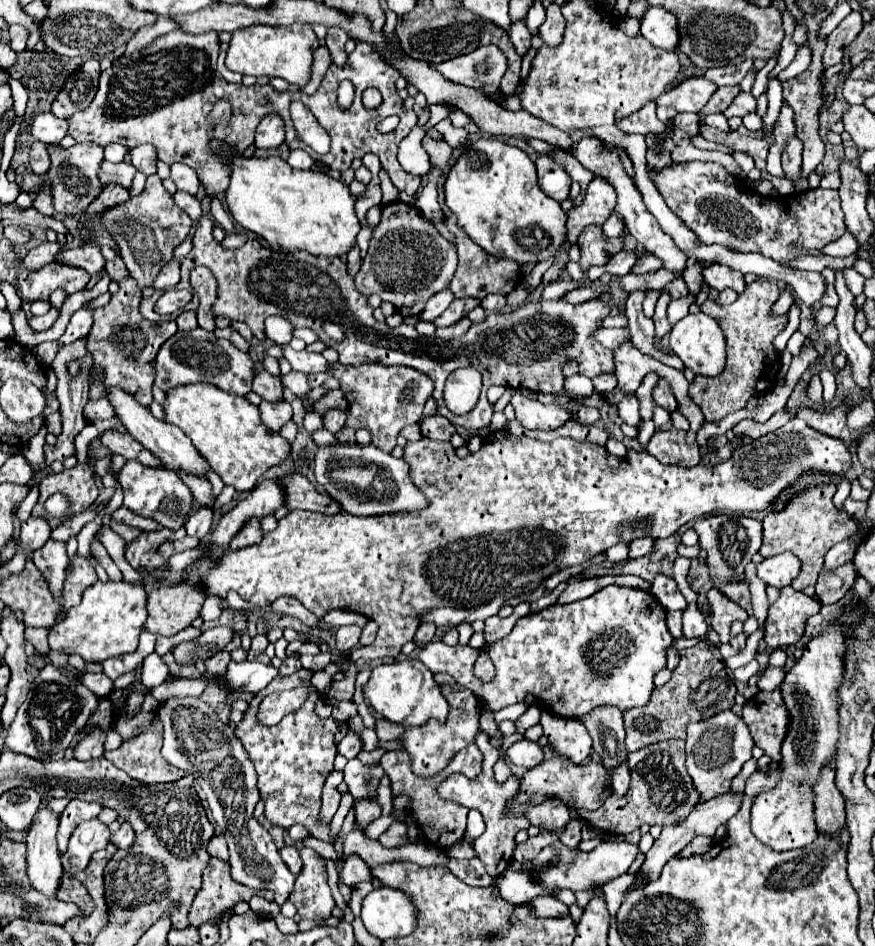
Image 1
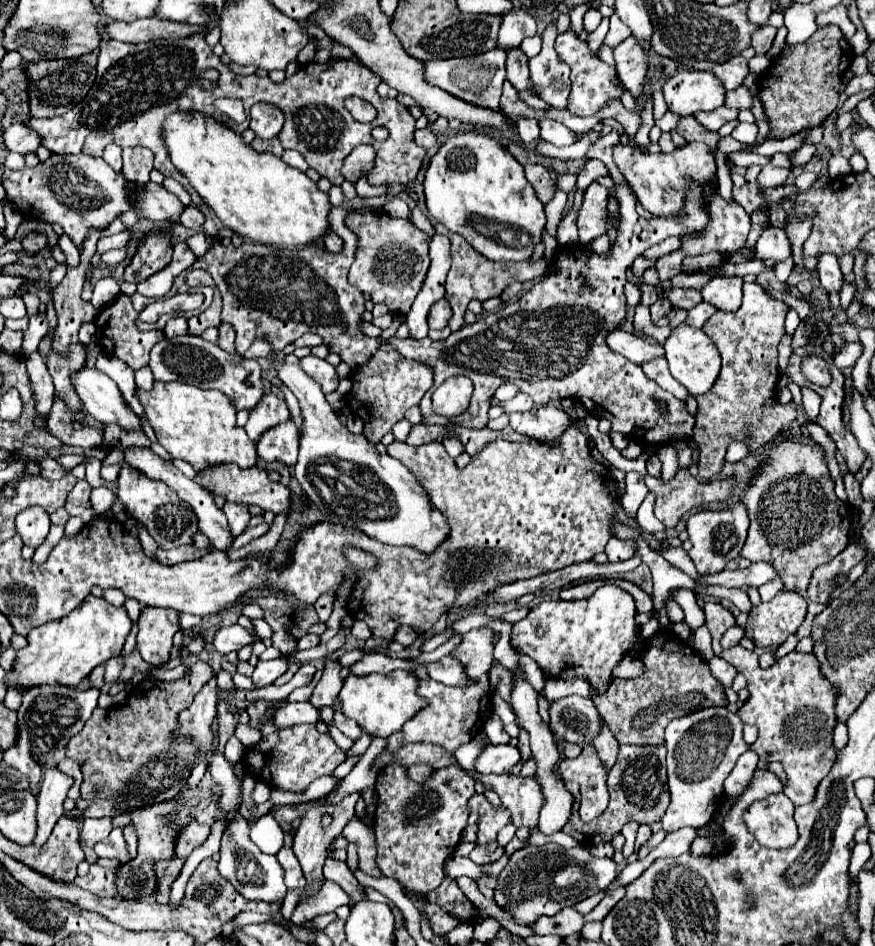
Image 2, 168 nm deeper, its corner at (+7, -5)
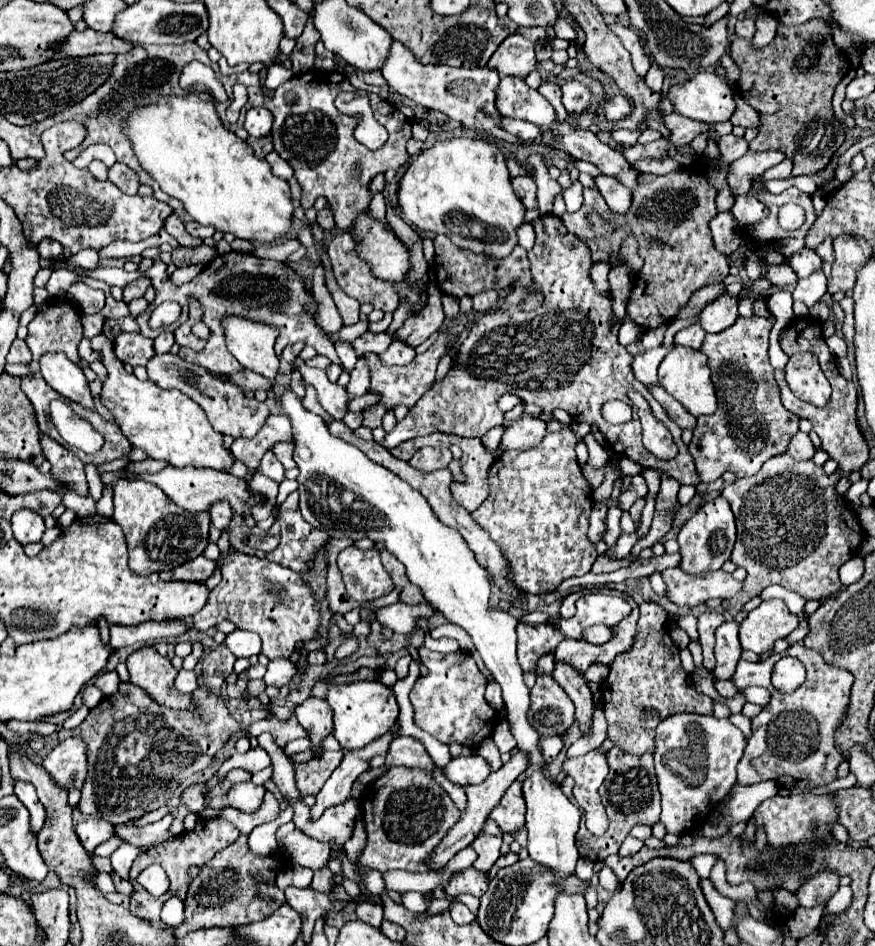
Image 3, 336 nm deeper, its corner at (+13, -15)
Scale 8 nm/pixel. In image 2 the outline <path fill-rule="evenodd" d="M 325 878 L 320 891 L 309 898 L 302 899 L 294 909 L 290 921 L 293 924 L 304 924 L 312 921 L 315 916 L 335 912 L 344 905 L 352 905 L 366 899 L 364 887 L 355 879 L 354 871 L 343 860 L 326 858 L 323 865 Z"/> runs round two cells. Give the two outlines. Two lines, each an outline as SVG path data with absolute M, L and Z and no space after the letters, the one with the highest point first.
M328 857L322 872L326 880L337 882L347 892L348 896L352 898L352 903L366 899L364 887L359 885L359 881L355 879L354 871L350 870L345 861Z
M326 880L320 891L309 898L302 899L294 909L290 921L293 924L304 924L312 921L315 916L335 912L344 905L352 905L352 898L337 884L337 882Z

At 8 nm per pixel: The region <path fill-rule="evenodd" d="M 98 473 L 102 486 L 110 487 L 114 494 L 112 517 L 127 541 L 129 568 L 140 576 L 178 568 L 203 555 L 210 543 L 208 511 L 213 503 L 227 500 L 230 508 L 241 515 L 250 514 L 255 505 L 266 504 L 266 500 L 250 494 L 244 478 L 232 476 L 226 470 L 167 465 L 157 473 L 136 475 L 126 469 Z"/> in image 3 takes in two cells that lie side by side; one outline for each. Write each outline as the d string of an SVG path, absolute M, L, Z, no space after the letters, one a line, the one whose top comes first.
M167 465L166 468L161 469L157 473L130 473L126 469L115 469L115 471L98 472L101 482L104 487L110 487L113 489L118 480L144 480L144 482L150 482L154 486L165 492L169 500L177 504L178 508L184 508L188 512L208 512L209 507L212 507L213 503L219 500L227 500L230 508L234 512L238 512L241 515L248 515L251 513L251 508L255 505L264 505L266 500L254 497L248 491L248 483L244 478L238 478L232 476L226 470L215 470L214 468L177 468L173 465Z
M118 480L113 489L113 521L121 526L128 549L129 568L146 576L178 568L203 555L209 545L211 521L208 512L188 512L178 508L158 486L144 480Z

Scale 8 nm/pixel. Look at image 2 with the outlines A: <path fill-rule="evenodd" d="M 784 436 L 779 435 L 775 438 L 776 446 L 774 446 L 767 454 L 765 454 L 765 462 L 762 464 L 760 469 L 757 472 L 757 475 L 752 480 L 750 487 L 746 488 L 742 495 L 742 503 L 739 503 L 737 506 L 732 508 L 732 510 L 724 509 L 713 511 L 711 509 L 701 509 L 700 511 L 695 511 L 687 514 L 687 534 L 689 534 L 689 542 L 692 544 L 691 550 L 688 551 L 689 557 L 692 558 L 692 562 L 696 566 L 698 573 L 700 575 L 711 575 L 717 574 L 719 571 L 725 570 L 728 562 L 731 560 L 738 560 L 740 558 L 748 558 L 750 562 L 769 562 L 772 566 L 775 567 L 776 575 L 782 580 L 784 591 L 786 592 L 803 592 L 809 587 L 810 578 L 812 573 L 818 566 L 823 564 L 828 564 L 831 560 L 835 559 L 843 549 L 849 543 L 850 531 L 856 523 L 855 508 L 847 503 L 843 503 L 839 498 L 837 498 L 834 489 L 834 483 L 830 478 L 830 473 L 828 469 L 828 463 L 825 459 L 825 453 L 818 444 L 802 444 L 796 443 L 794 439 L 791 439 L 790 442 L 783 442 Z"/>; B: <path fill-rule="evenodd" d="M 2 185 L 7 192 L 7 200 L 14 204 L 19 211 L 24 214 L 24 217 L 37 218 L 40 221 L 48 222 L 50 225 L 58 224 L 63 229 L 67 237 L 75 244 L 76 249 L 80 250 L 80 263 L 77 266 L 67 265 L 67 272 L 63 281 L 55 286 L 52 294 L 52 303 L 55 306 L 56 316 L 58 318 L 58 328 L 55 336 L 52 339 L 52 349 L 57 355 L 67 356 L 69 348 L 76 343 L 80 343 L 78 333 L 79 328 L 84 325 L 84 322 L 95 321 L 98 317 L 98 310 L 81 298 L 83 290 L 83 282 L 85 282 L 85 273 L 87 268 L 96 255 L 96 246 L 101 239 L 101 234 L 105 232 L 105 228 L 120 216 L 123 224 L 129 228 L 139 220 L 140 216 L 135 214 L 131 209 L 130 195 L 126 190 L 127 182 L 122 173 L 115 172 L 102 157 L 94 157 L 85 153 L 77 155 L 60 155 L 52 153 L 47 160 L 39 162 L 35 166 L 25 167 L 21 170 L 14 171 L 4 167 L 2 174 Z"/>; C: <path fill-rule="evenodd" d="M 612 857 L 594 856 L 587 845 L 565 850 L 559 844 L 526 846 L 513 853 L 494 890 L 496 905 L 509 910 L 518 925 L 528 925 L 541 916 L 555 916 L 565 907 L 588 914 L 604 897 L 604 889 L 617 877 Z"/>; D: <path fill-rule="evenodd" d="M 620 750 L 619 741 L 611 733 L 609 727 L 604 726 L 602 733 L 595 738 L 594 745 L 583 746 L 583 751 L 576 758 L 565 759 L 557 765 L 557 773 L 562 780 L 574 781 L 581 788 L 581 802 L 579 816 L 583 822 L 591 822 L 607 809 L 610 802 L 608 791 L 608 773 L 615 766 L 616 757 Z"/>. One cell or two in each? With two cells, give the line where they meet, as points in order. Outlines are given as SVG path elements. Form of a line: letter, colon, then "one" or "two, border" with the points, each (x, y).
A: two, border (743, 502), (748, 515), (749, 525), (747, 527), (746, 539), (740, 550), (740, 557)
B: two, border (104, 229), (92, 228), (81, 243), (80, 251)
C: two, border (603, 891), (599, 890), (585, 897), (572, 907)
D: two, border (594, 745), (593, 747), (602, 766), (608, 772)

